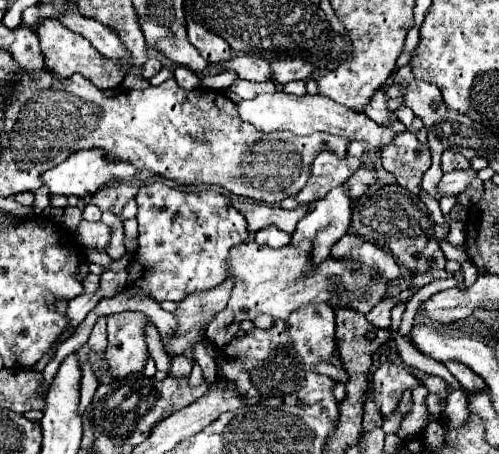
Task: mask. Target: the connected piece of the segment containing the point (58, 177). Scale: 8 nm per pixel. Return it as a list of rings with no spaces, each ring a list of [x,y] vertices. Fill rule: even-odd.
[[[88,149],[88,151],[76,151],[72,157],[68,157],[66,161],[62,161],[60,165],[52,167],[50,171],[46,171],[42,175],[42,183],[48,187],[50,195],[76,195],[76,197],[84,197],[88,193],[96,193],[100,187],[104,187],[110,181],[128,181],[136,175],[136,169],[126,165],[126,163],[108,163],[102,155],[100,149]]]

